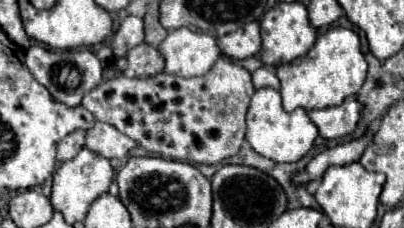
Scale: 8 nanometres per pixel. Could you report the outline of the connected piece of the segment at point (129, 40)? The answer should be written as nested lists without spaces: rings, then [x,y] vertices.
[[[126,16],[122,20],[118,32],[114,34],[114,40],[112,40],[114,56],[120,58],[130,48],[134,48],[134,46],[138,46],[142,42],[144,42],[144,18],[140,18],[140,16]]]

